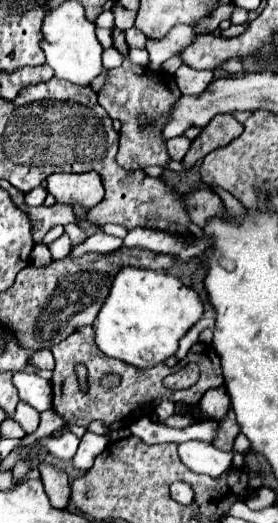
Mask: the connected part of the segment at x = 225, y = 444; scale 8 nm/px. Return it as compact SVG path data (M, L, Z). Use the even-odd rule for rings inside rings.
M229 410L225 414L225 418L221 418L217 424L219 424L219 428L217 428L217 436L213 438L213 446L221 448L225 452L231 452L233 450L233 442L235 442L237 434L239 434L239 426L235 422L235 412Z

